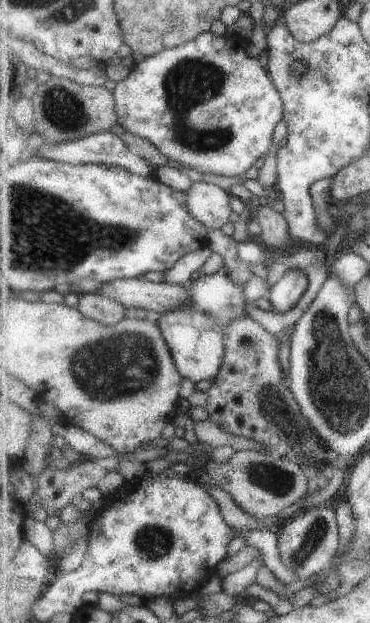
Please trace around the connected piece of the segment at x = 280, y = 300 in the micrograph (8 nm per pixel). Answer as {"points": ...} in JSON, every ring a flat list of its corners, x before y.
{"points":[[302,270,281,272,268,293,268,299,274,306,274,312,286,312,294,308,306,292,308,292,310,278]]}

